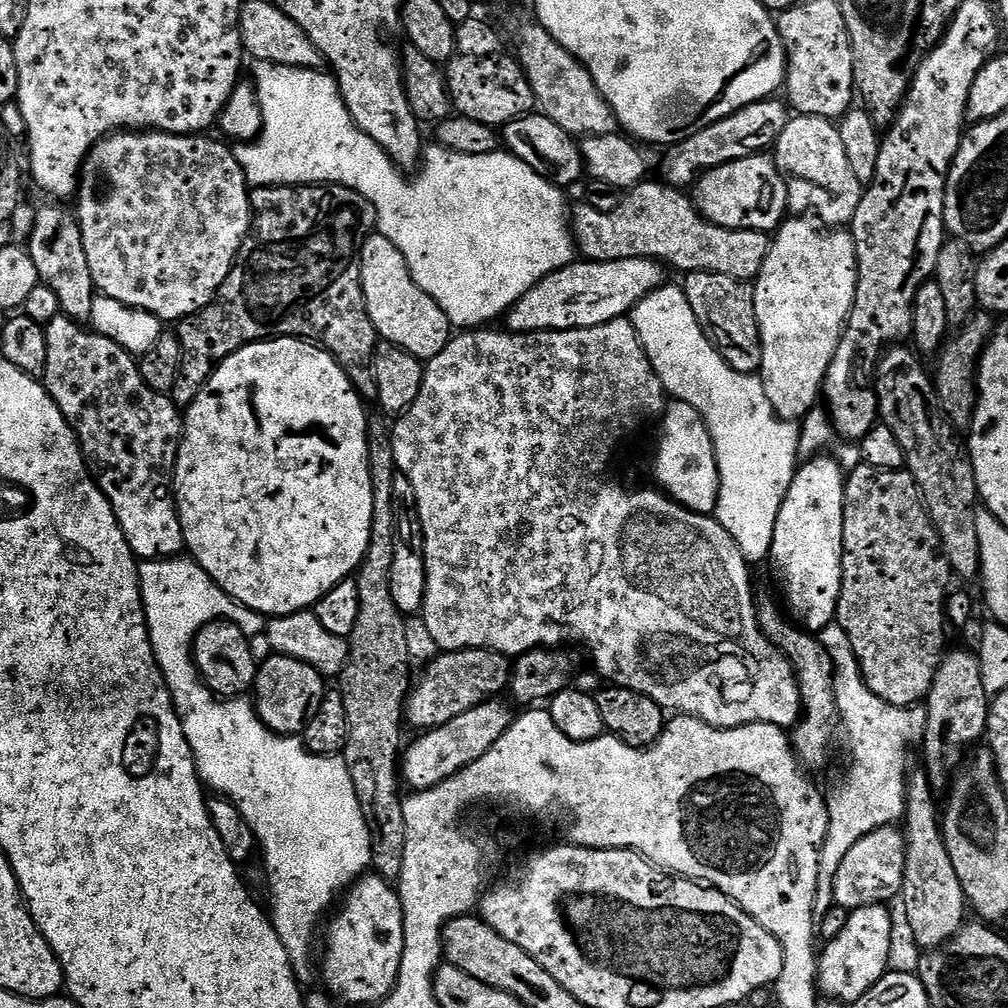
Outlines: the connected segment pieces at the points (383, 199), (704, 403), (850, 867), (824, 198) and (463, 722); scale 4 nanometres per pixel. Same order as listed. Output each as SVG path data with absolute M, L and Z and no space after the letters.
M265 60L255 61L251 66L253 68L250 80L256 86L256 97L260 103L264 125L260 135L255 140L241 143L235 149L236 161L242 166L244 176L247 178L249 185L256 188L271 188L273 186L341 184L343 188L349 188L358 194L362 194L362 198L366 198L374 206L376 211L376 228L379 235L390 238L390 242L394 242L394 246L398 246L398 250L402 250L402 258L406 258L406 266L410 270L414 282L418 282L418 286L422 286L422 290L426 290L426 294L430 294L430 298L434 298L438 302L438 306L446 314L448 321L457 329L476 330L481 326L491 325L488 324L491 320L496 320L499 316L501 319L538 282L542 282L550 274L562 270L567 264L573 263L577 246L572 235L570 204L564 201L565 193L546 178L539 176L533 168L526 166L526 162L522 162L517 156L513 156L511 152L501 150L490 154L471 156L470 154L458 154L439 146L433 146L429 152L427 149L423 153L422 163L415 173L417 176L413 178L411 184L404 177L407 175L396 167L396 163L388 157L387 152L380 145L375 144L350 118L350 114L346 110L346 102L342 98L335 76L324 70L291 68L290 66L282 66L274 62L266 62Z
M672 282L665 283L663 288L654 290L636 304L630 313L630 319L658 378L664 383L665 393L694 406L694 410L702 414L704 425L708 427L720 475L715 520L730 534L745 560L767 561L774 542L778 510L782 510L782 502L796 476L800 455L800 424L783 420L774 406L770 406L770 398L766 398L766 390L759 375L734 370L724 361L722 354L718 354L718 350L706 338L702 326L698 326L698 318L694 318L694 310L690 310L690 302L683 287L676 285L675 288Z
M899 827L879 828L866 838L854 842L834 874L834 898L838 906L846 909L861 908L870 904L889 902L904 891L904 866L906 864L906 842Z
M793 115L788 121L786 130L782 130L782 134L776 139L774 159L776 169L784 178L788 199L795 207L797 204L802 211L813 212L817 216L815 219L824 226L851 225L860 205L862 185L858 178L854 178L854 170L850 170L850 161L846 159L846 150L842 146L842 134L833 121L821 116Z
M493 698L485 704L474 706L474 710L466 710L466 714L458 714L446 722L446 726L427 729L421 740L416 740L412 745L405 747L402 752L402 780L409 789L423 790L433 788L443 782L452 779L455 772L460 772L466 766L478 762L482 754L506 734L506 730L512 725L514 719L513 705L504 698Z

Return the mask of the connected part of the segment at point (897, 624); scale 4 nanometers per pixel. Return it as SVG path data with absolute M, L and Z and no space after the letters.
M861 463L852 472L847 473L844 481L844 557L840 563L842 566L842 586L840 597L836 607L835 623L842 626L846 632L846 638L850 640L850 646L858 658L858 666L864 675L866 686L878 694L886 702L890 702L899 708L911 709L912 704L927 701L928 691L934 682L934 674L940 665L940 658L945 651L944 624L946 625L946 591L950 569L948 561L940 546L940 539L930 522L928 512L924 508L924 501L920 498L920 491L914 482L914 478L906 470L899 472L879 472L877 468Z

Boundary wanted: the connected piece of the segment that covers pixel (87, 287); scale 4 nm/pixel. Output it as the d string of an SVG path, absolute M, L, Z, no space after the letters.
M48 202L36 212L32 220L32 237L26 241L30 258L38 269L41 284L50 286L58 297L60 311L77 324L87 325L94 314L94 302L98 295L94 274L90 274L90 261L86 258L86 246L82 246L80 222L71 211L59 208L59 203Z

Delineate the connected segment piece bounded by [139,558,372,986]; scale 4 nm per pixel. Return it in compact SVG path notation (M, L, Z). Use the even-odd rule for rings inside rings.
M191 558L145 560L139 565L139 570L140 597L144 603L144 617L148 623L150 646L154 650L154 658L158 662L162 678L172 695L172 704L176 708L176 713L180 715L182 730L186 734L186 742L190 742L190 750L196 759L196 773L198 773L201 781L213 793L223 796L225 800L229 800L231 804L238 806L242 818L246 818L250 830L254 830L256 843L262 849L262 856L264 852L264 868L268 871L268 888L272 891L272 908L270 907L272 925L278 934L278 938L282 938L282 946L286 946L286 954L288 955L289 962L292 964L292 969L297 980L300 981L301 985L308 986L308 983L312 980L312 927L319 922L320 915L328 907L331 909L337 903L338 897L349 885L359 880L361 876L365 875L372 868L372 832L368 829L368 823L362 814L362 806L356 797L354 782L350 778L350 770L346 766L344 759L339 755L319 756L309 752L308 747L306 747L300 736L280 736L274 730L270 730L260 721L260 715L256 712L256 705L251 699L221 698L215 692L211 692L208 689L208 685L200 679L200 671L196 669L196 662L192 659L192 645L196 643L196 635L200 633L201 628L206 627L207 624L212 623L214 620L231 620L233 624L237 624L245 630L253 630L252 628L263 629L266 624L265 617L228 597L210 578L210 574L206 574L206 570L202 570L202 566L198 566L195 560Z

